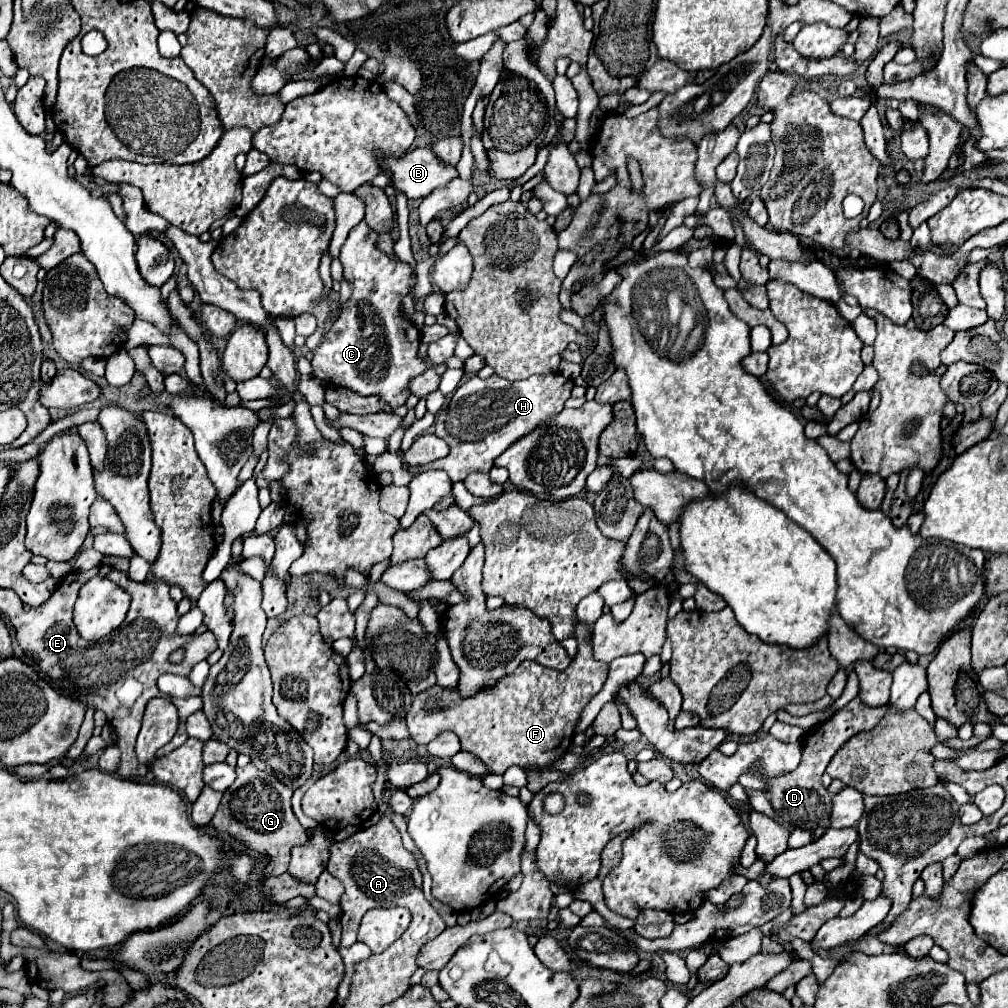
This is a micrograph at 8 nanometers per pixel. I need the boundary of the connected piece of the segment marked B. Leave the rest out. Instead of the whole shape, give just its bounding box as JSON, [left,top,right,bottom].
[381,147,459,199]

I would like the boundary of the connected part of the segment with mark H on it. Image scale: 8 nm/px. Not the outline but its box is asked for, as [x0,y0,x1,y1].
[417,373,572,483]

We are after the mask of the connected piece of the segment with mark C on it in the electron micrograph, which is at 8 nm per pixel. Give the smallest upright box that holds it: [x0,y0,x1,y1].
[313,221,455,407]

